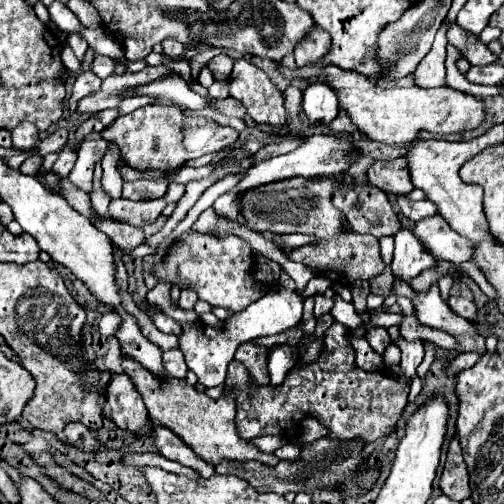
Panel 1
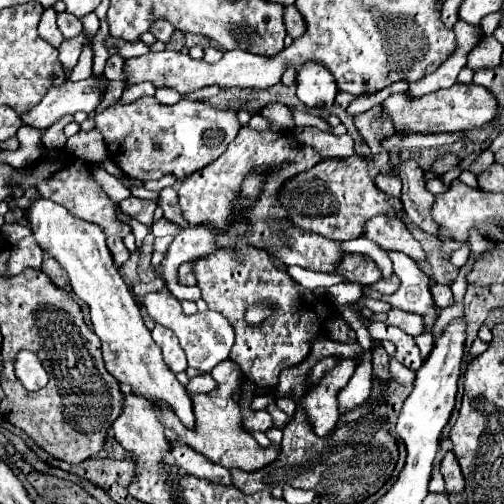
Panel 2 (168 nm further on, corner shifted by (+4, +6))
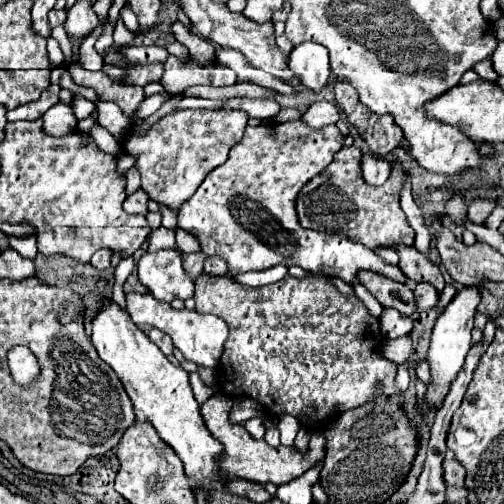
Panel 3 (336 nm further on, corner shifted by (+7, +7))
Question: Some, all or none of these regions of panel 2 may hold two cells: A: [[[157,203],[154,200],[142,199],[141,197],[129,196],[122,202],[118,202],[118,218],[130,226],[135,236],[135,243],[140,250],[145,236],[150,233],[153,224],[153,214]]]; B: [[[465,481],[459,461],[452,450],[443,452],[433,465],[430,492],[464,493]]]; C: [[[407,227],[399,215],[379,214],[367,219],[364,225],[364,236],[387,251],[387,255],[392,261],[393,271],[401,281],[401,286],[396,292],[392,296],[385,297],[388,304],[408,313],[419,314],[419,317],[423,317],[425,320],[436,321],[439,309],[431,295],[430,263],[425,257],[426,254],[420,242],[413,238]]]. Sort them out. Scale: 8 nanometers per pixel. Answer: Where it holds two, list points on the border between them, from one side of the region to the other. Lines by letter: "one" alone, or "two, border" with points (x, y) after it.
A: two, border (118, 210), (121, 209), (148, 227)
B: two, border (441, 457), (438, 470), (442, 476), (443, 487), (446, 491)
C: two, border (387, 251), (394, 249), (415, 258), (421, 265), (421, 268), (430, 276)

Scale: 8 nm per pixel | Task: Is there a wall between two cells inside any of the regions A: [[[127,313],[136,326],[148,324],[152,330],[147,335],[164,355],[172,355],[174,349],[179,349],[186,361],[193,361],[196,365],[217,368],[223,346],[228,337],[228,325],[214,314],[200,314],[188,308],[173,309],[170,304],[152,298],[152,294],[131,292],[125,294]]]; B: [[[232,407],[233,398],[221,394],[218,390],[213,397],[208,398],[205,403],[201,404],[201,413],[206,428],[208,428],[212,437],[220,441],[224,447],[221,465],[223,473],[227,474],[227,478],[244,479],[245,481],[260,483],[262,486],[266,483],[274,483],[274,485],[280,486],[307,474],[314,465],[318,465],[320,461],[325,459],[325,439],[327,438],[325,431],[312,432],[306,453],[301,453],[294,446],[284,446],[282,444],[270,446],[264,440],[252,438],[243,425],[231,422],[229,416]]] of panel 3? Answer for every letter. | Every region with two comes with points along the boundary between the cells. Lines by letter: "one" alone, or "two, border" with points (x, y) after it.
A: two, border (152, 328), (157, 327), (163, 330), (171, 339), (174, 348)
B: one

